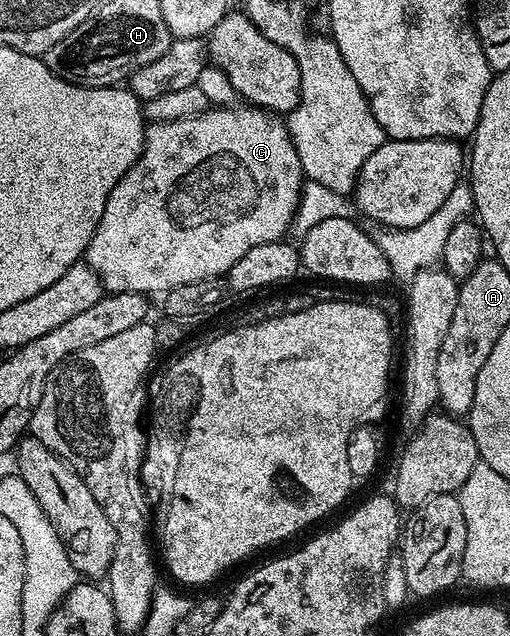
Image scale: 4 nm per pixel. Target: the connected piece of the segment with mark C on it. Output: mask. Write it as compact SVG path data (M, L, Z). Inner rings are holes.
M250 103L240 104L240 109L228 107L209 107L203 113L192 117L182 117L172 121L153 121L144 128L143 140L139 150L139 158L125 171L125 175L109 191L109 199L105 203L105 211L101 211L101 223L97 223L97 231L93 231L93 239L85 254L85 264L98 275L99 281L107 293L142 293L165 295L173 287L181 287L185 283L210 281L222 278L245 255L245 251L253 247L261 247L261 243L273 243L288 236L292 228L295 212L299 206L299 192L303 190L304 175L301 159L287 136L287 122L270 110L258 108Z

